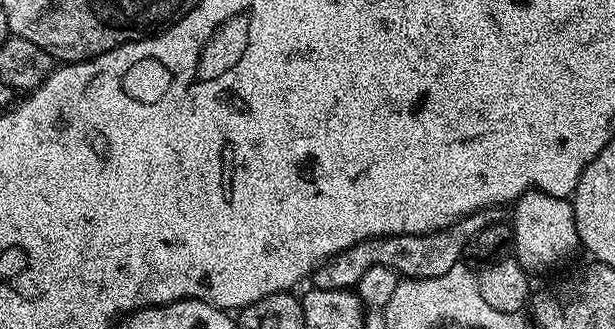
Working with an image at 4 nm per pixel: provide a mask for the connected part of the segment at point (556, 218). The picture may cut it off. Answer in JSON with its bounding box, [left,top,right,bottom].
[512,191,581,273]

